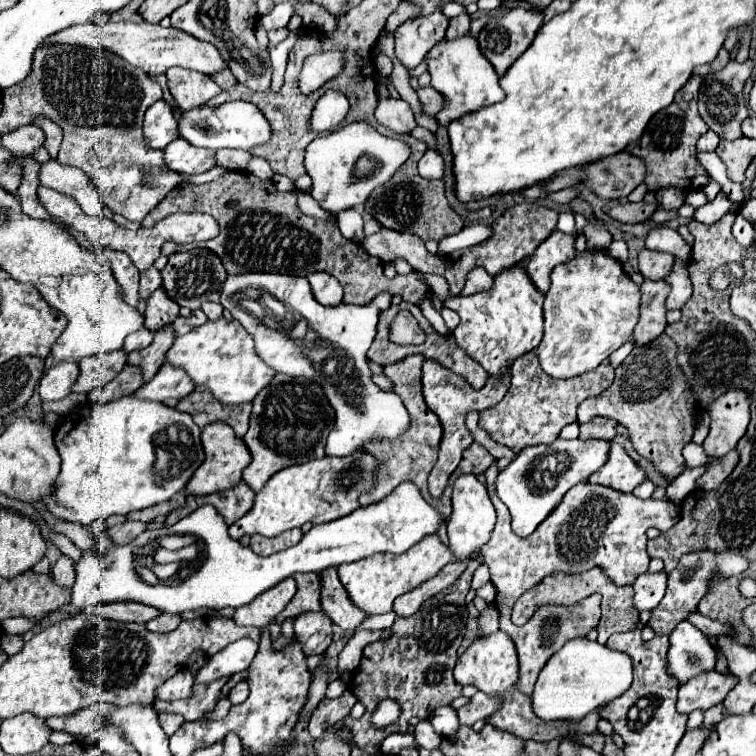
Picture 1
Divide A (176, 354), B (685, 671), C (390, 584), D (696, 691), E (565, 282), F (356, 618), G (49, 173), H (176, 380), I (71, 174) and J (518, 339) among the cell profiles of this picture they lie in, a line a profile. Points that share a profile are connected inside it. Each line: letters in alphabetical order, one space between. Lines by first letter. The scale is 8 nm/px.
A
B
C
D
E
F
G I
H
J

